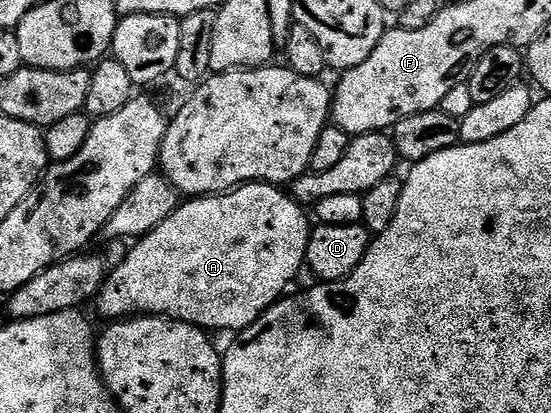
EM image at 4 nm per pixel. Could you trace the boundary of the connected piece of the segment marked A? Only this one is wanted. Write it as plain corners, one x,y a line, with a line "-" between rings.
262,182
242,184
240,188
218,196
201,196
188,199
186,202
180,203
179,209
173,214
169,214
169,218
165,218
165,222
161,222
161,226
157,226
148,236
138,237
128,247
132,248
128,250
127,257
116,268
112,267
110,269
103,288
99,291
97,297
99,312
104,316
104,321
107,322
126,320
137,316
161,316
168,320
180,320
186,324
192,324
194,328
204,330
216,328
219,332
238,334
244,328
248,328
253,322
257,322
257,318
261,318
261,314
265,314
267,308
272,308
280,300
284,299
289,292
287,287
298,278
299,271
304,271
307,262
307,247
309,246
313,224
309,216
309,221
307,221
307,216
303,212
306,212
304,205
297,203
282,187

